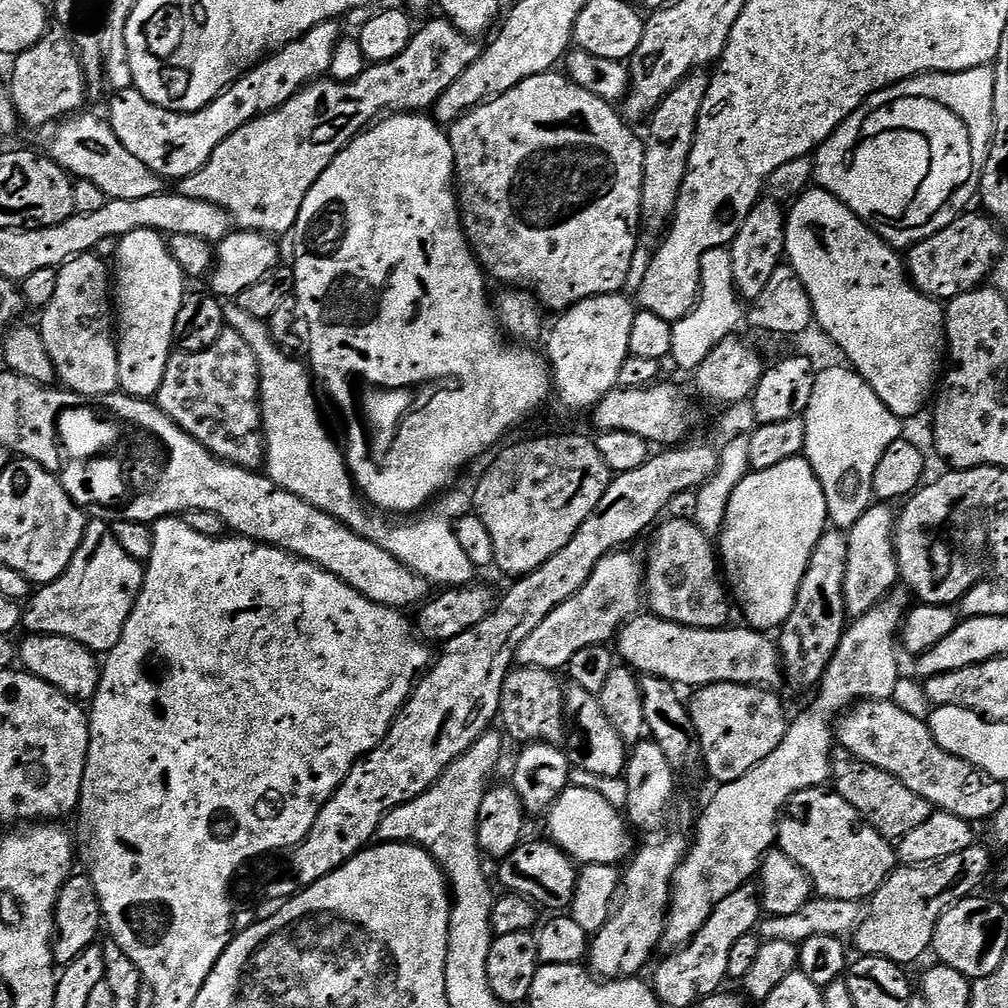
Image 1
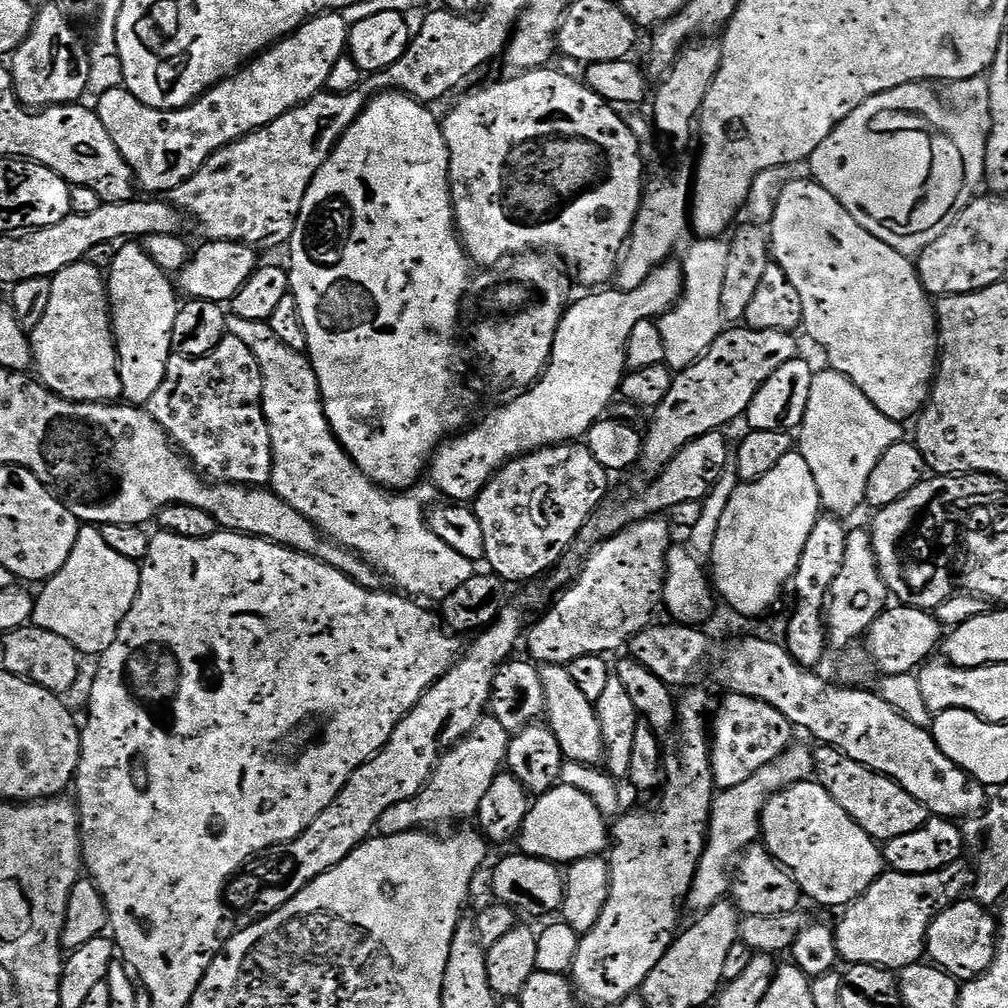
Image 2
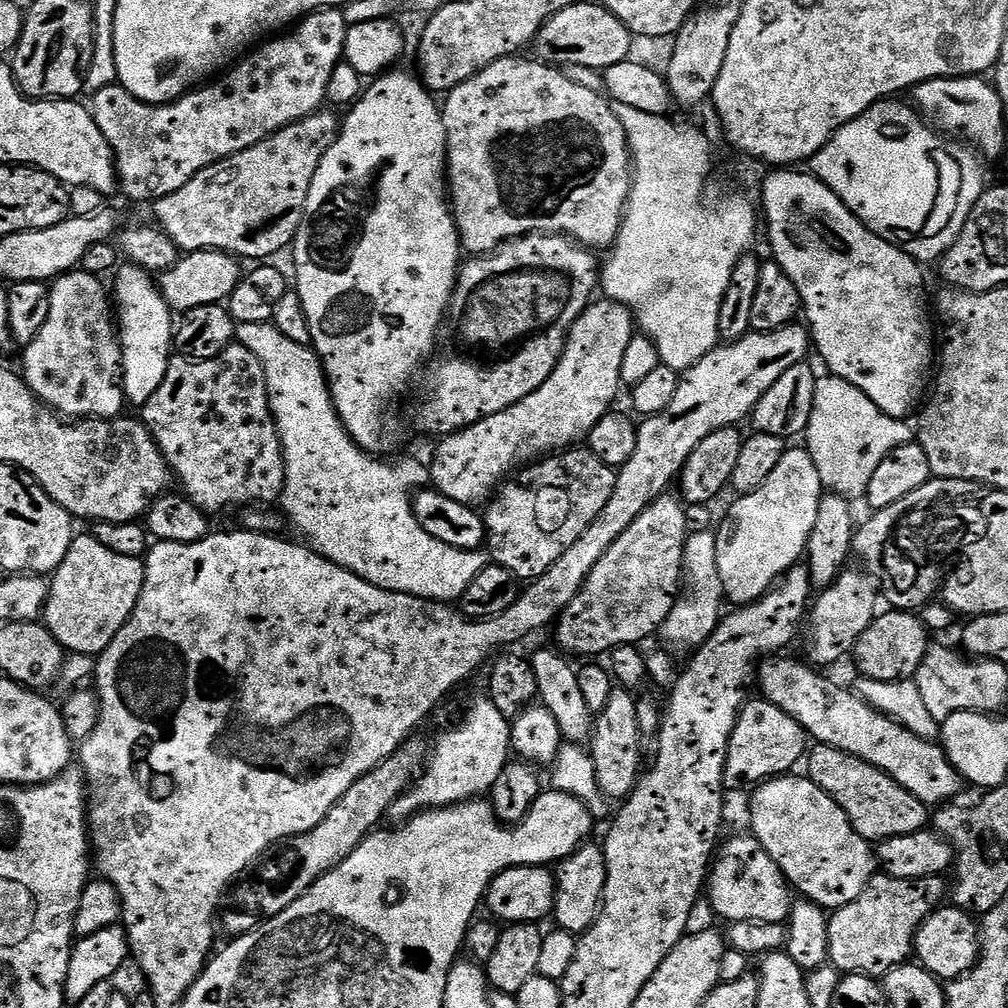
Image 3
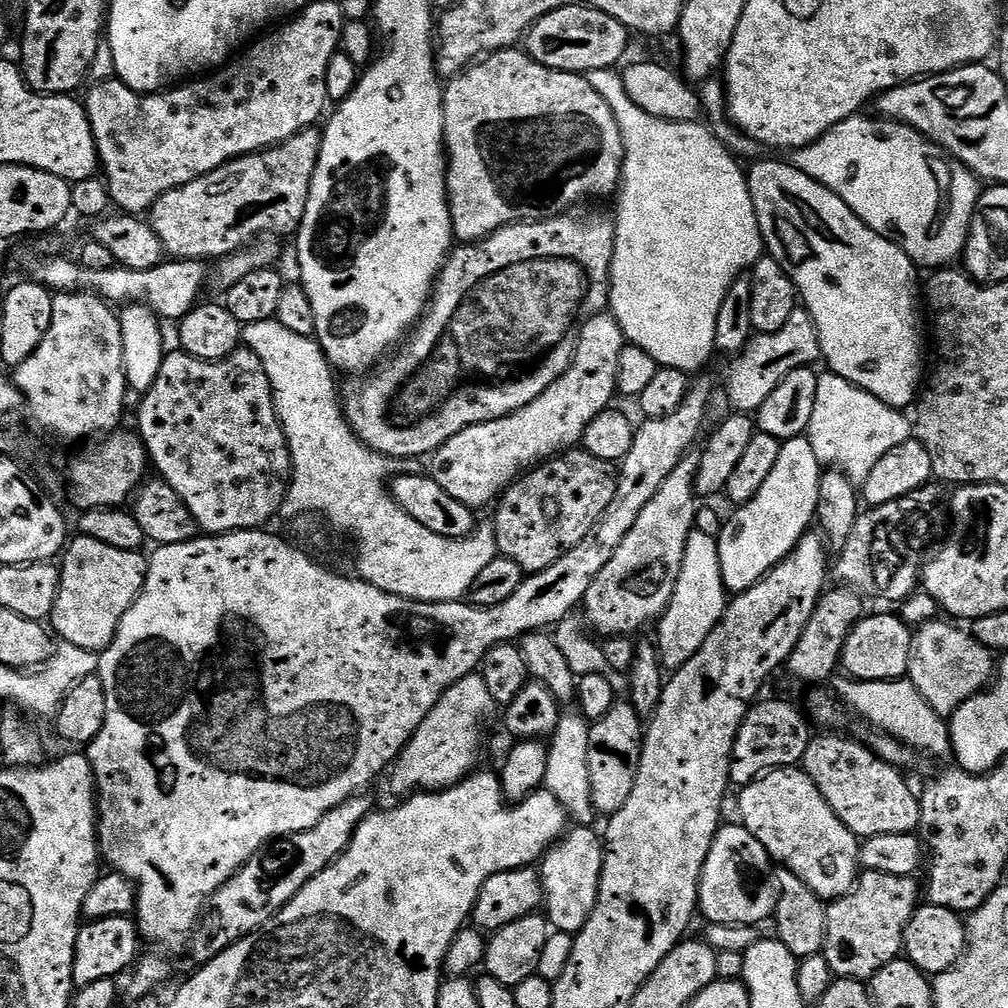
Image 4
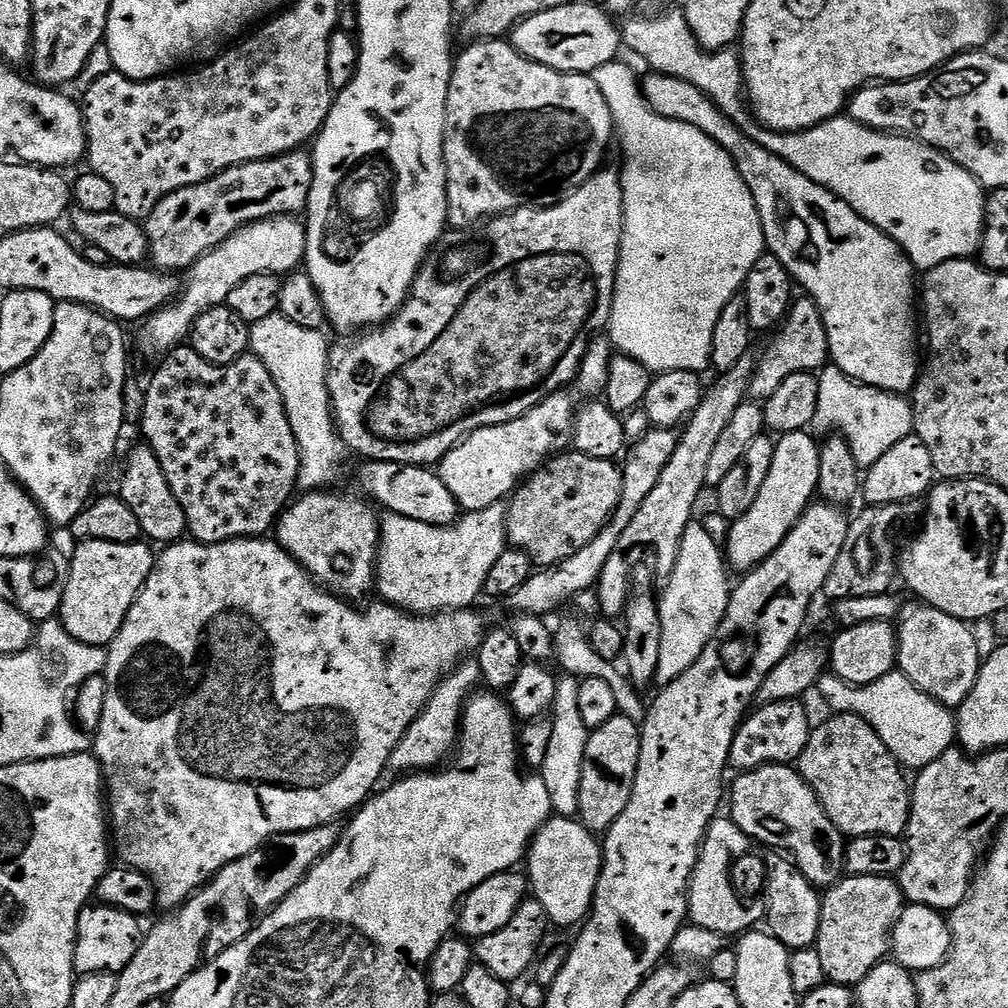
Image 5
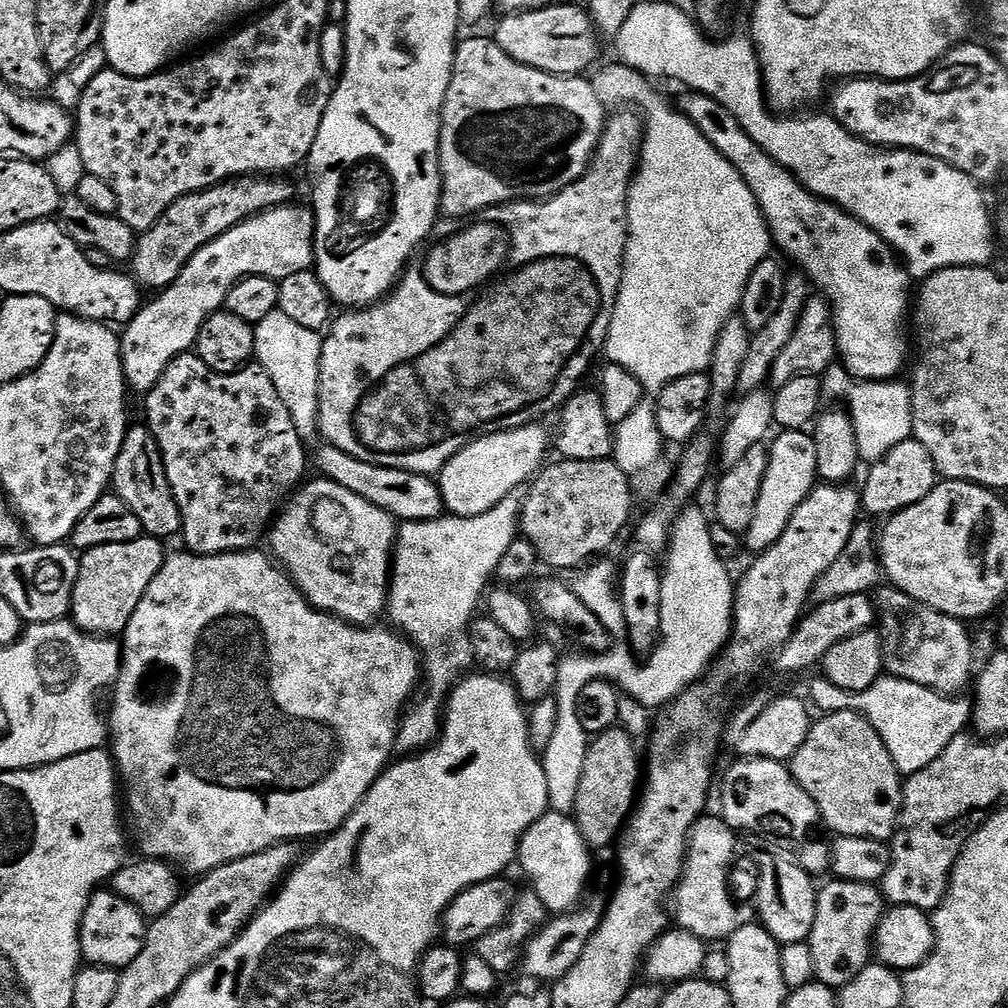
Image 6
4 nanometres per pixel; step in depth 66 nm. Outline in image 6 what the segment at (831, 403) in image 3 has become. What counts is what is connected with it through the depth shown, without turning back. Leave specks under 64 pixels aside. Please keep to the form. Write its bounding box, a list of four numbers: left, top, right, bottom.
[822,362,913,461]

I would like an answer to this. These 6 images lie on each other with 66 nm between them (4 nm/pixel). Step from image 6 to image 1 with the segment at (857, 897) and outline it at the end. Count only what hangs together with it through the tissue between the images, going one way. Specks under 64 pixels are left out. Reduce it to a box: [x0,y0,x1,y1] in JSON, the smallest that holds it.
[856,843,992,966]

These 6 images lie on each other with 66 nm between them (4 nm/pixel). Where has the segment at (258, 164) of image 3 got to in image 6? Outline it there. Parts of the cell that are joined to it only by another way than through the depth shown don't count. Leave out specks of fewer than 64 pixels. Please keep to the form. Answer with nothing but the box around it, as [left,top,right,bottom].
[130,174,292,290]

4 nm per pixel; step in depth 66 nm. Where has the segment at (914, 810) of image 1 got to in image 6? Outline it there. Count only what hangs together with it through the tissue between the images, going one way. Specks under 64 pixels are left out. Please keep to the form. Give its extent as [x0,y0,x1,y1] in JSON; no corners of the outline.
[790,713,904,842]

